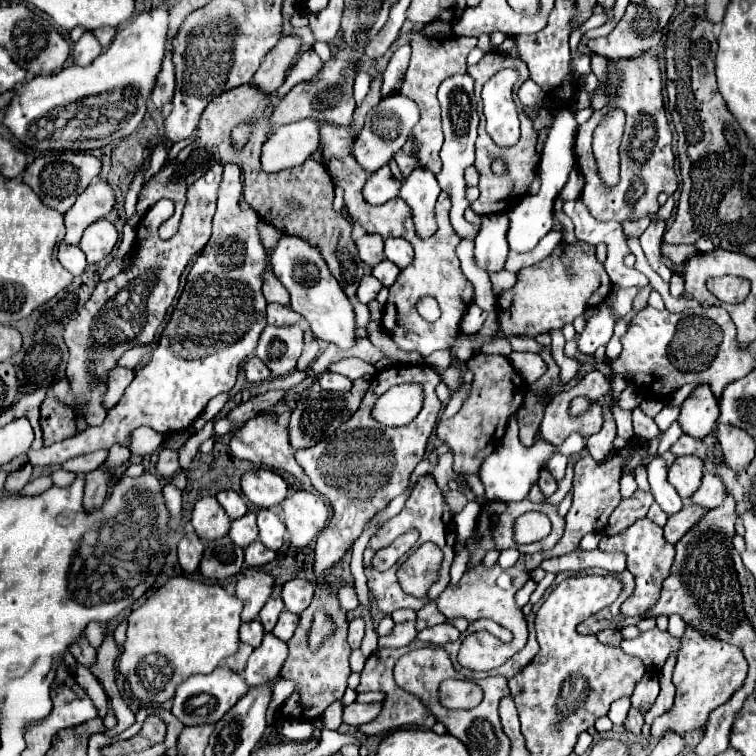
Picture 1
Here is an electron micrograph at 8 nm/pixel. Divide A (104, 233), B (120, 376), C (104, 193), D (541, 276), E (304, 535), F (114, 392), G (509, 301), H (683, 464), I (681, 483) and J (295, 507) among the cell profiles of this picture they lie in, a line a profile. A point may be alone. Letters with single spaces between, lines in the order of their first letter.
A
B F
C
D G
E J
H I

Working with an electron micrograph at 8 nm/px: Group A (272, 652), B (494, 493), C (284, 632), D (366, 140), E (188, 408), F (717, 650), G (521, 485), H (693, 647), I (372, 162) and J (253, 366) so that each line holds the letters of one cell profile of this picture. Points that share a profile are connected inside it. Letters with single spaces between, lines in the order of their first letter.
A
B G
C
D I
E
F H
J

